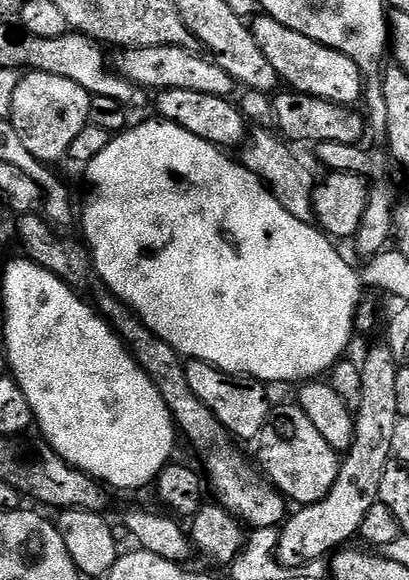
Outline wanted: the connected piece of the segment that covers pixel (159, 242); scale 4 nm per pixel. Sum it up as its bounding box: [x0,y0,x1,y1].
[79,121,357,385]

